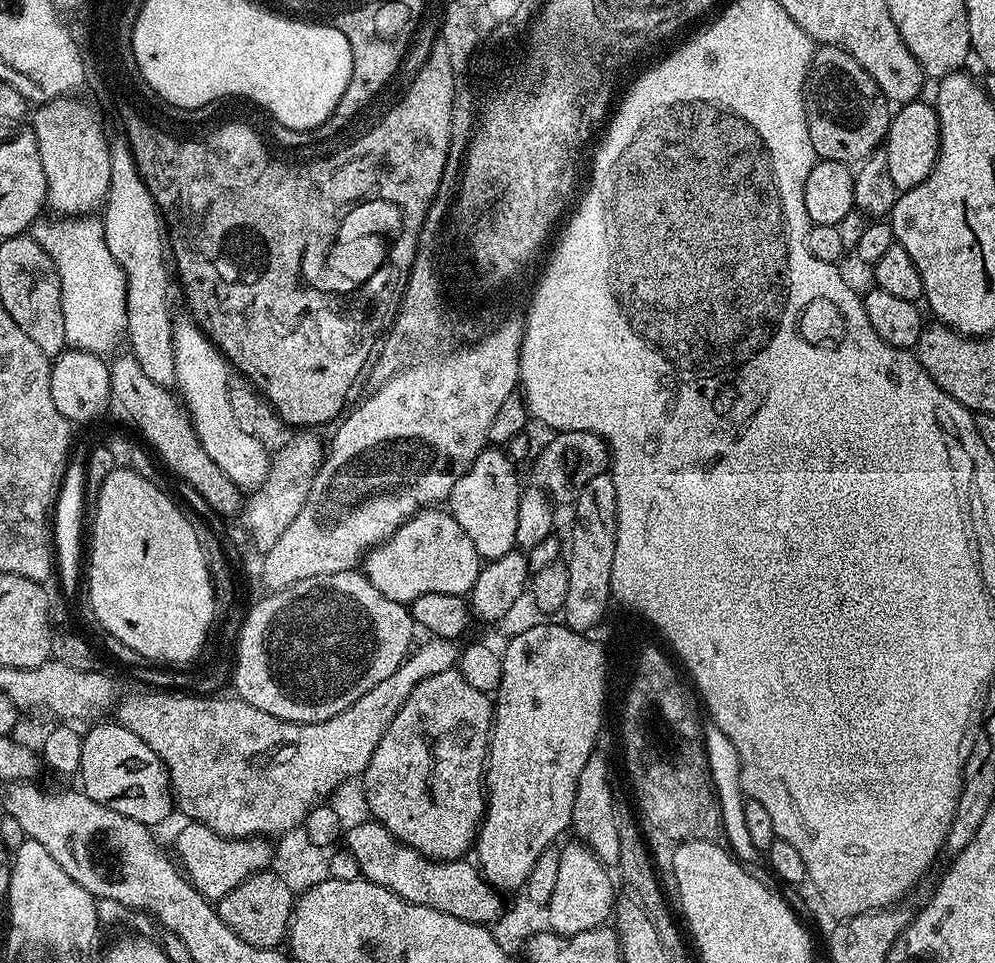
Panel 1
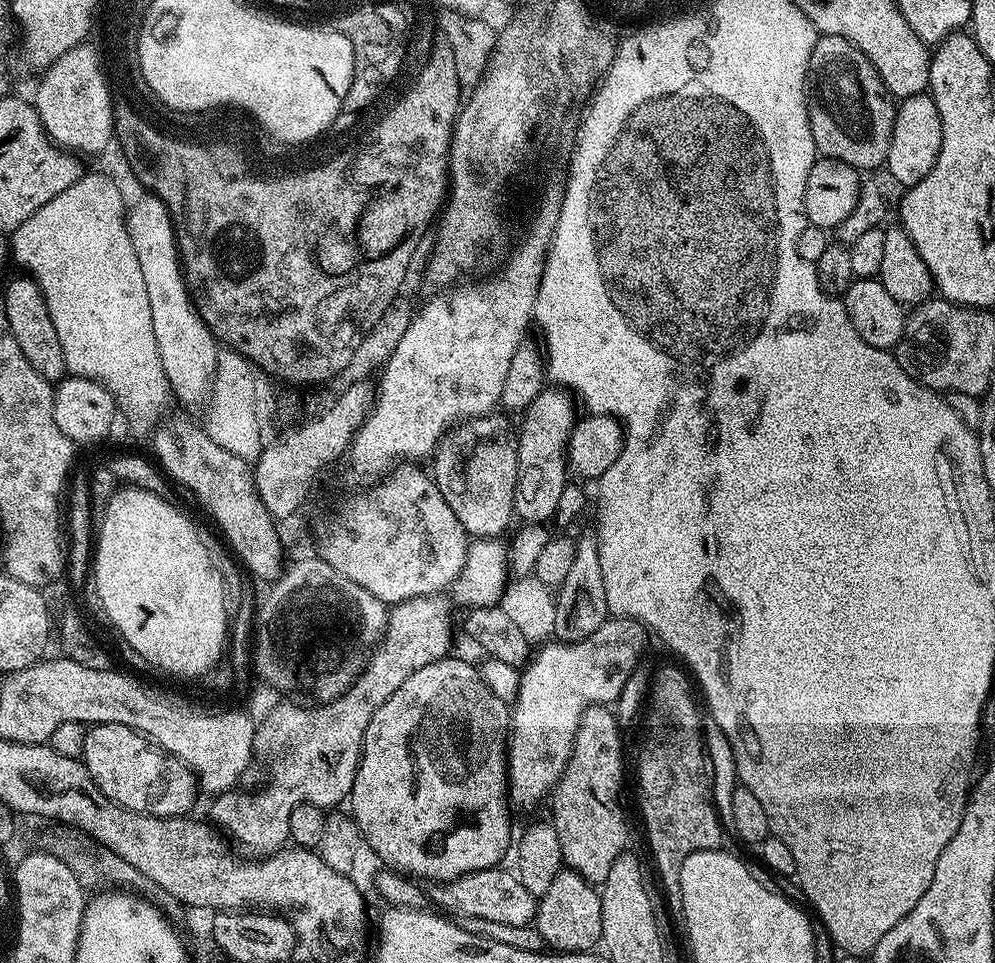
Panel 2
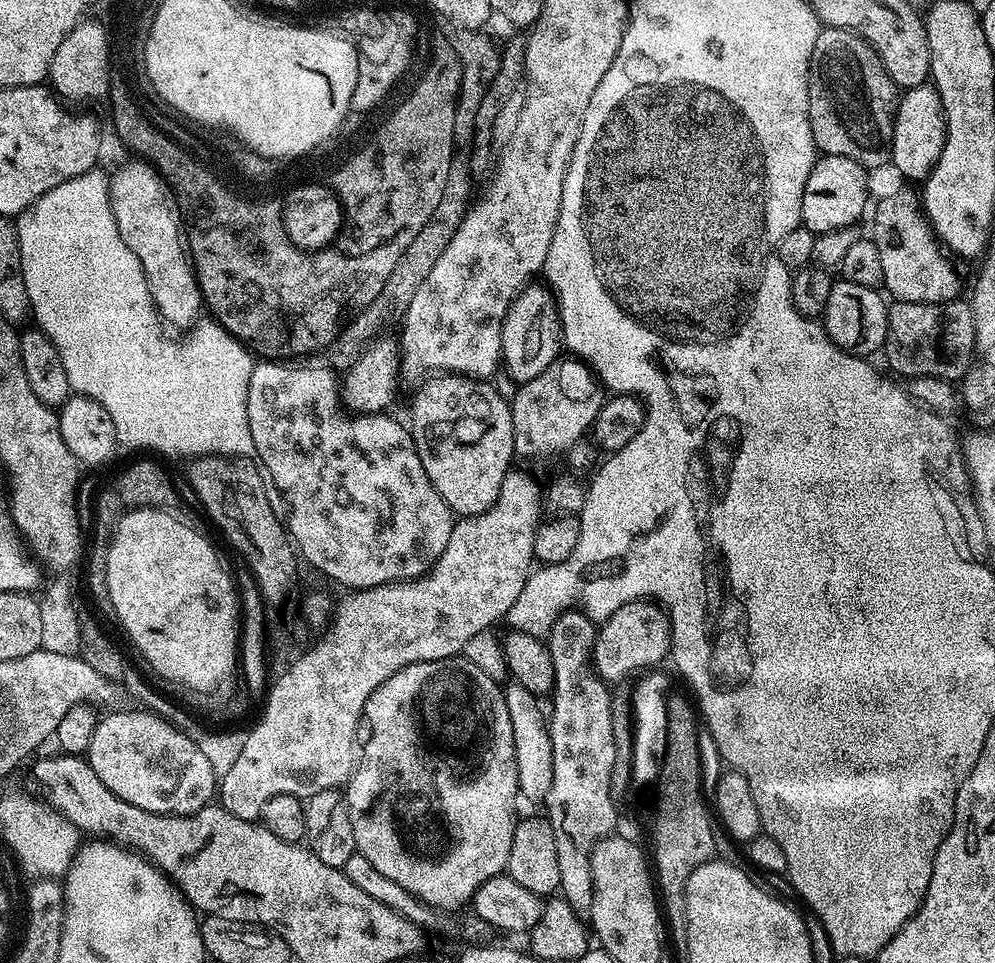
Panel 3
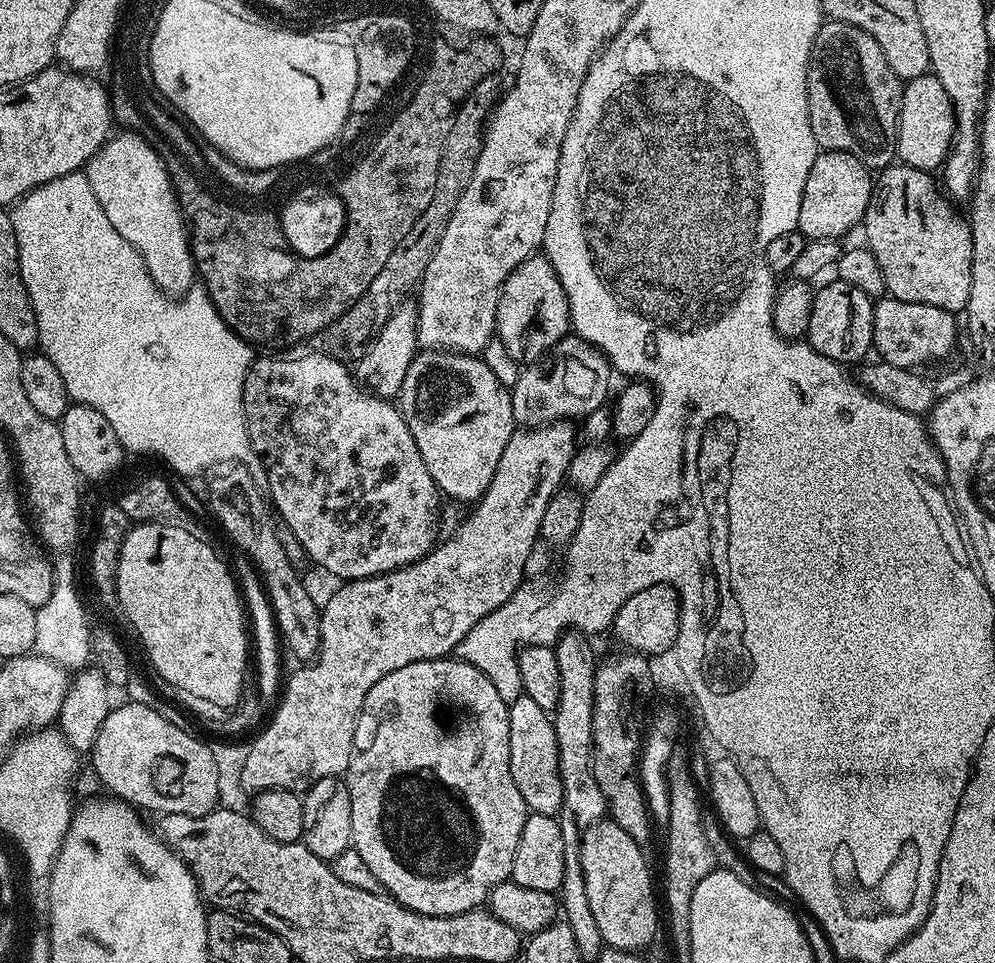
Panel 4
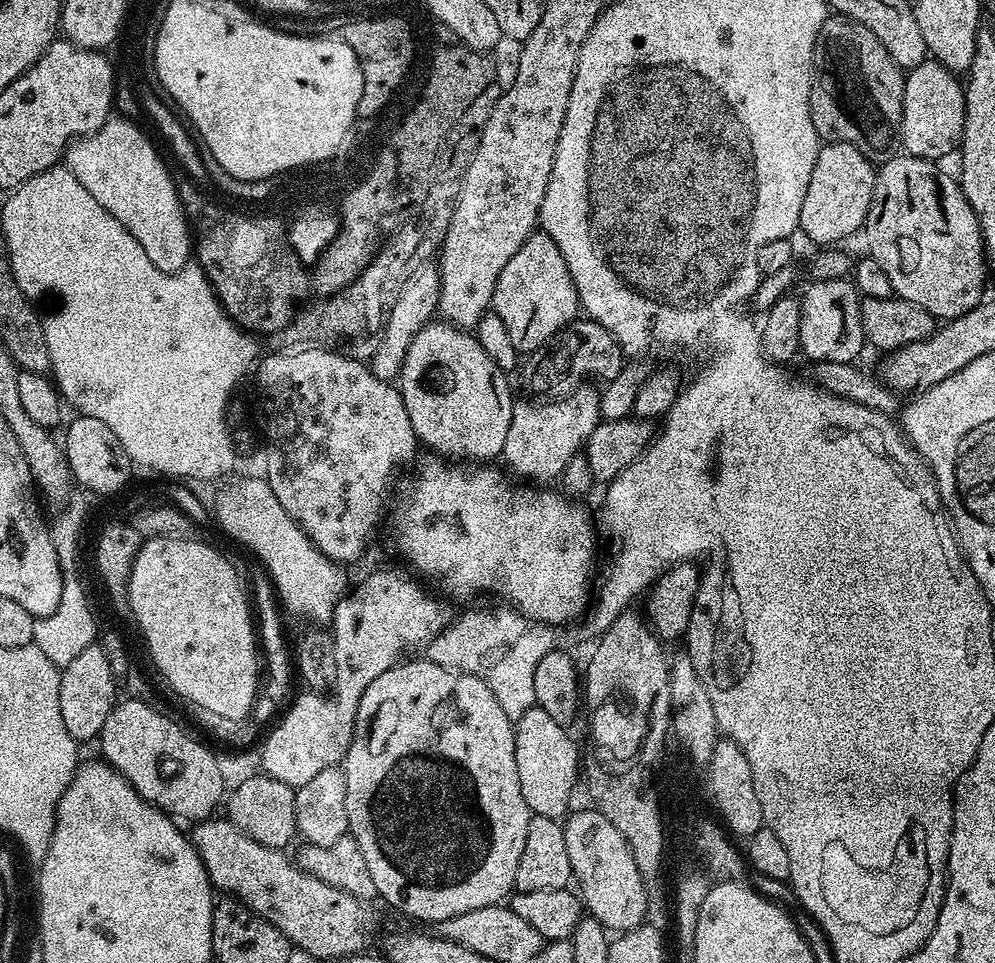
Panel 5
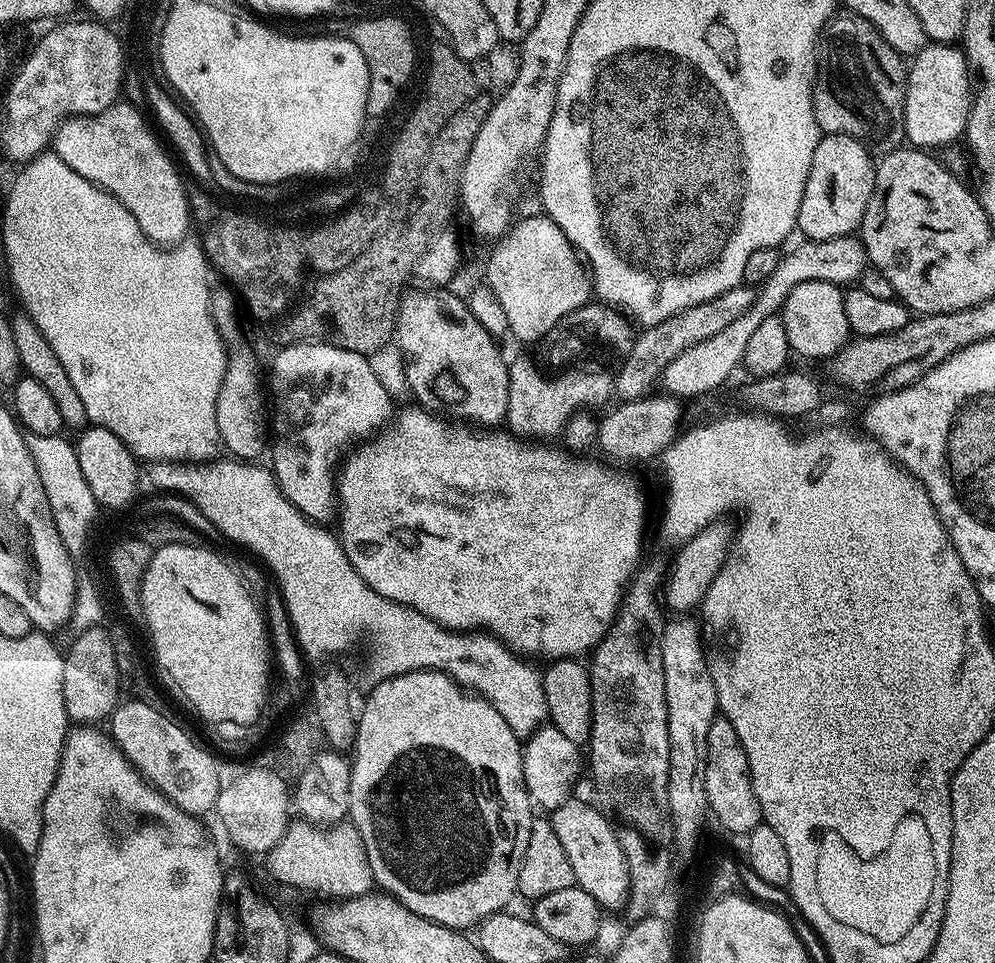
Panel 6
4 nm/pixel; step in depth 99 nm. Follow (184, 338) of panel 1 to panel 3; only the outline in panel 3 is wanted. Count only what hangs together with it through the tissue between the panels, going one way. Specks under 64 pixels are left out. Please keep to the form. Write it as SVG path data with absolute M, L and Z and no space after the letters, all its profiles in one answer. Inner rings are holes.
M132 162L125 168L120 168L110 180L112 193L112 209L114 222L118 222L118 234L122 234L122 242L134 250L134 258L142 262L142 270L146 274L146 286L150 290L152 300L156 303L156 310L160 313L161 321L165 325L173 324L176 328L191 329L201 319L202 297L200 287L196 281L196 271L192 268L192 261L188 254L185 233L182 231L182 217L180 207L172 196L172 189L164 181L163 176L147 162Z

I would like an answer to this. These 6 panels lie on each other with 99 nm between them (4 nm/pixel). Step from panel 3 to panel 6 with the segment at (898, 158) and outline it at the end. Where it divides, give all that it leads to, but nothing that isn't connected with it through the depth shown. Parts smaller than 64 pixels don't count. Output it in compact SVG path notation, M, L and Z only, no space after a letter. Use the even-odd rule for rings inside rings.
M929 42L924 49L911 57L908 68L908 85L904 95L904 134L909 145L921 150L936 150L943 144L952 144L964 136L972 105L974 80L968 71L963 51L952 42Z

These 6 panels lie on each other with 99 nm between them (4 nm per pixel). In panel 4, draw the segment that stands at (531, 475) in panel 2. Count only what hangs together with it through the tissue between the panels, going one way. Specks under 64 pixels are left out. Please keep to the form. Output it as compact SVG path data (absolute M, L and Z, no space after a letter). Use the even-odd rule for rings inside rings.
M569 334L558 341L548 362L548 372L544 368L525 367L510 390L512 419L517 425L525 429L543 428L561 418L572 418L568 416L585 418L592 411L605 407L604 399L608 396L608 383L614 377L614 369L600 349L580 336Z

